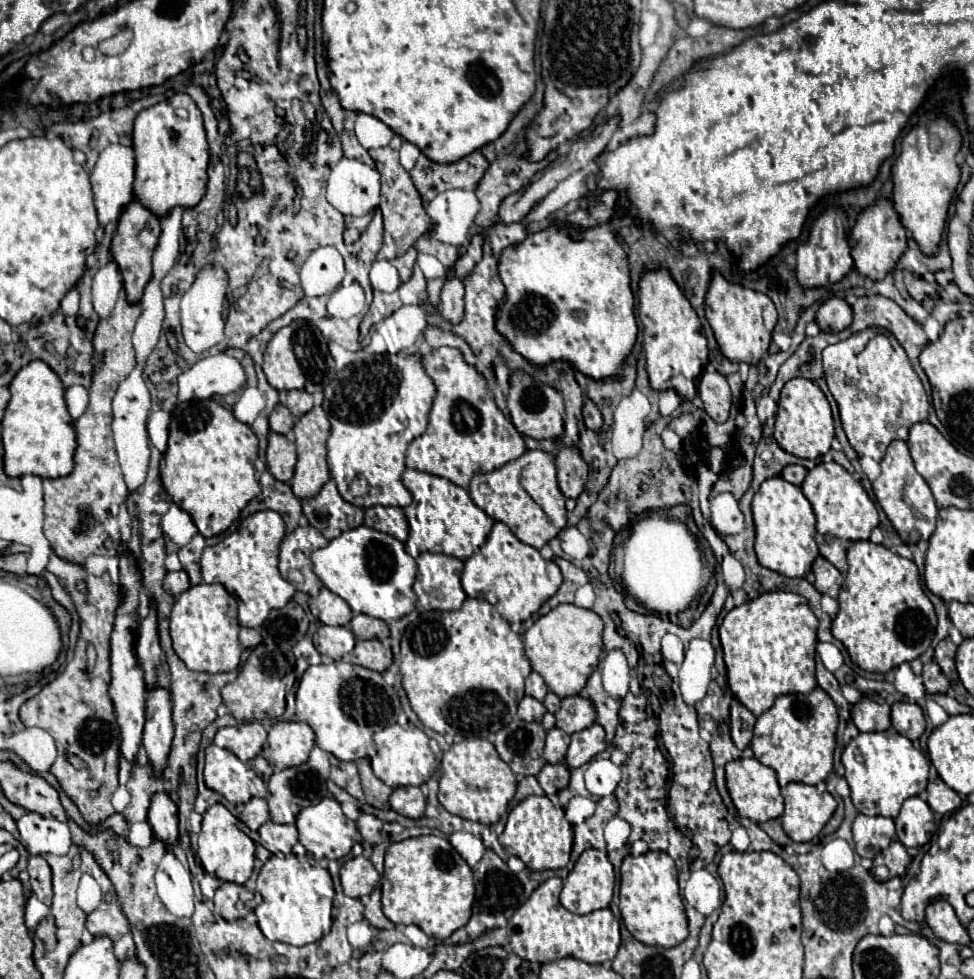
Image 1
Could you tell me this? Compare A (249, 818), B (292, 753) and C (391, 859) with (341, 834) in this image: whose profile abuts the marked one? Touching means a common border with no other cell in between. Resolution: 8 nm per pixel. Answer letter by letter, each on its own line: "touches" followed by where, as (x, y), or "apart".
A: apart
B: apart
C: apart

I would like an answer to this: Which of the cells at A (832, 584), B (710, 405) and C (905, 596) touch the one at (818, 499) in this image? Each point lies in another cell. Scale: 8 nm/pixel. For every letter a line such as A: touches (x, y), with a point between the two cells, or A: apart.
A: touches (832, 564)
B: apart
C: touches (846, 553)

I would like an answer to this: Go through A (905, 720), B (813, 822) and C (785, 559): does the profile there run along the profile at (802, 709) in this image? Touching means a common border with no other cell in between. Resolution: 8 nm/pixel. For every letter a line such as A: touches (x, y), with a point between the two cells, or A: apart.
A: apart
B: touches (798, 782)
C: apart

